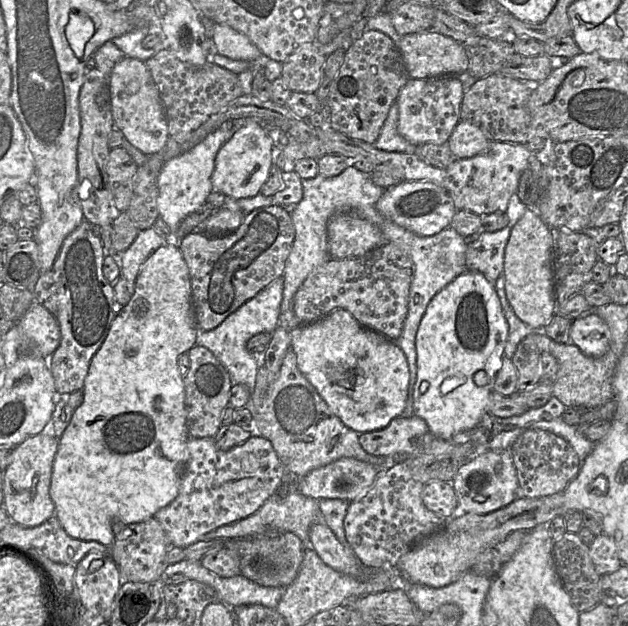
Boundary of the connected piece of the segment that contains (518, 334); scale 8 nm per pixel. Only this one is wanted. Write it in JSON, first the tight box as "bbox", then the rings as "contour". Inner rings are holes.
{"bbox":[494,274,531,359],"contour":[[[503,274],[500,275],[496,281],[494,281],[494,286],[509,326],[504,356],[511,359],[514,356],[520,342],[531,333],[531,330],[517,317],[511,304],[509,303],[506,295],[505,278]]]}

